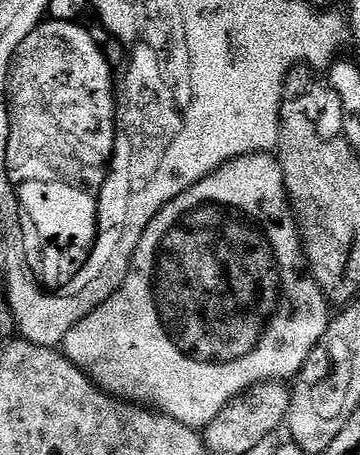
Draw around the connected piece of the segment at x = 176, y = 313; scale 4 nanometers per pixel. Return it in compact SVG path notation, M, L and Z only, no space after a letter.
M252 152L251 154L240 156L234 160L228 160L226 164L215 169L211 175L204 176L195 186L191 186L186 192L179 194L174 200L162 206L159 210L159 214L155 214L155 218L147 226L147 230L142 232L141 241L133 255L133 261L129 263L129 273L126 274L125 280L121 283L121 287L118 288L116 294L113 295L110 300L104 300L96 310L83 317L83 319L65 335L63 351L65 357L68 358L80 372L85 373L102 392L108 392L109 395L115 396L119 400L136 402L138 405L148 406L150 409L163 413L164 416L170 416L173 420L183 422L189 428L201 430L204 429L205 425L210 424L214 418L225 409L226 404L228 404L230 400L234 400L239 393L246 392L246 390L252 388L253 385L262 384L265 380L280 380L285 382L290 378L296 377L297 373L301 371L301 367L305 365L305 359L311 354L311 350L323 338L330 319L330 305L327 303L323 293L321 293L319 285L313 280L313 273L309 270L309 262L305 258L305 250L301 246L301 237L297 231L297 221L293 218L293 209L289 207L289 195L285 193L285 183L283 182L280 163L276 155L267 152Z

